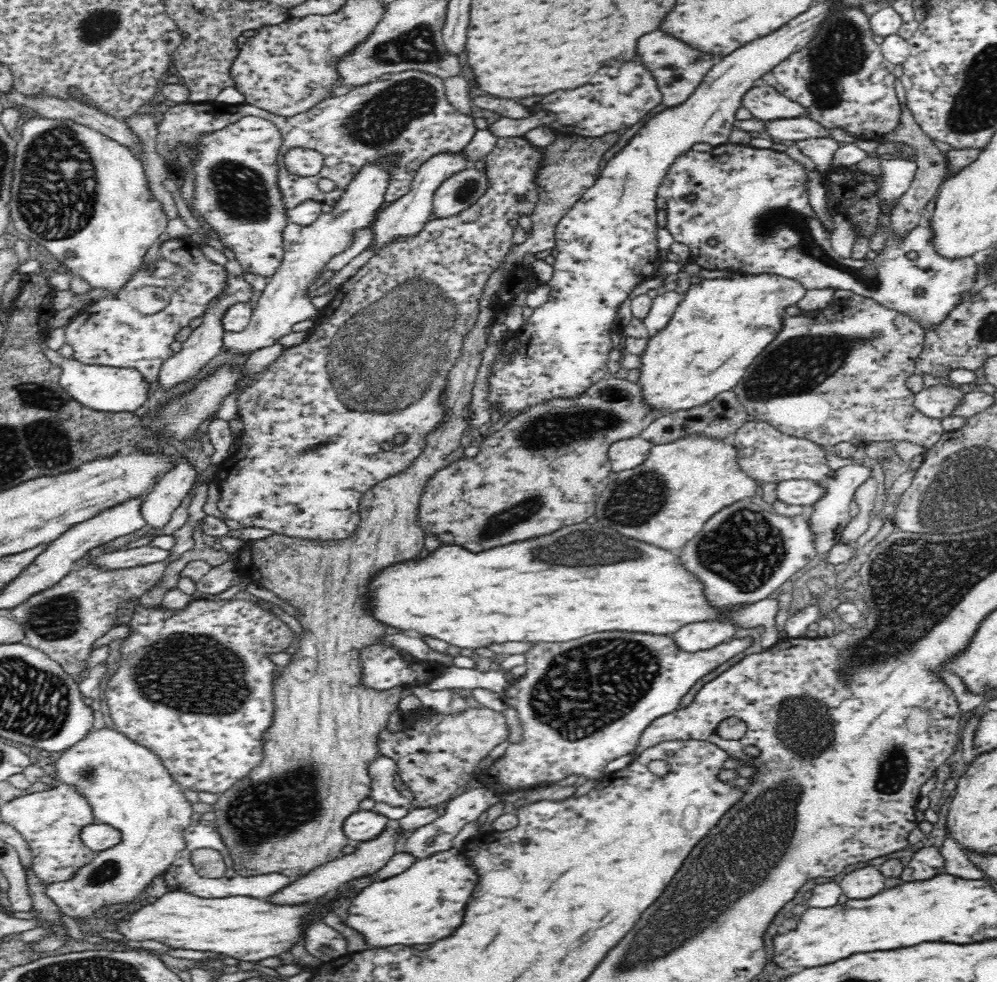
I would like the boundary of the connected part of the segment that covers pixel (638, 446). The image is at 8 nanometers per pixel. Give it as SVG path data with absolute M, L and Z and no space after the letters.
M642 436L612 443L608 447L611 470L618 473L640 466L646 460L652 445Z

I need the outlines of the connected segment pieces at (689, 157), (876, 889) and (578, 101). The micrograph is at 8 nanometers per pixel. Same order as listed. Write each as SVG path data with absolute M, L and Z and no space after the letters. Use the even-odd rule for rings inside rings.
M728 142L725 144L716 145L710 152L694 152L694 150L686 150L682 152L678 158L674 159L670 166L665 170L664 176L661 178L660 184L656 189L656 194L660 198L666 200L666 222L668 225L665 227L669 230L669 233L674 237L676 242L680 244L686 244L690 248L689 261L694 264L700 265L706 270L725 270L732 274L748 274L748 275L760 275L760 274L772 274L782 276L784 279L792 279L799 281L799 283L807 290L822 290L824 288L832 288L835 290L851 290L853 293L866 298L872 298L876 302L887 306L888 308L896 309L906 315L912 320L920 323L920 326L924 328L931 327L933 324L944 320L944 317L958 304L959 294L962 291L969 291L972 288L976 288L975 282L975 270L977 264L974 259L964 258L958 260L946 260L937 256L935 250L931 246L931 230L925 223L916 226L916 228L901 240L901 238L895 238L893 234L890 234L888 242L886 242L886 248L880 252L874 259L862 259L854 260L850 258L842 258L838 254L834 253L832 249L832 242L830 241L830 232L828 232L819 217L816 215L815 208L810 203L810 189L808 189L808 180L810 180L810 173L806 170L806 166L802 161L798 161L795 158L790 157L785 152L776 152L776 150L762 150L762 148L752 148L752 146L744 144L733 144ZM713 238L716 240L716 245L711 246L708 241ZM908 252L916 252L918 258L908 258Z
M866 866L848 873L848 876L844 876L837 885L846 898L866 899L884 890L885 879L876 867Z
M634 56L632 60L620 62L618 66L604 66L592 82L584 84L582 88L556 92L552 96L544 96L536 108L533 108L533 116L530 119L500 118L486 129L496 139L523 137L526 132L536 126L547 126L564 135L580 135L592 139L600 139L601 136L611 132L624 131L629 126L638 124L640 120L650 118L650 114L658 108L656 104L663 102L663 95L659 90L659 82L652 70L644 66L642 56Z

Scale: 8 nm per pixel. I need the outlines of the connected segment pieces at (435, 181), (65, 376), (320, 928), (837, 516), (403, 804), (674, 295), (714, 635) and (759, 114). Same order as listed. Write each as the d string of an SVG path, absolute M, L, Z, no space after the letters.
M454 152L454 154L438 154L438 156L432 156L430 160L426 160L414 182L412 182L412 188L410 192L402 195L396 199L387 210L384 210L380 214L380 219L374 226L374 242L376 250L383 247L388 241L391 241L395 236L410 236L414 233L420 232L420 229L430 220L430 216L433 214L433 194L434 191L443 183L451 174L462 170L463 168L469 167L469 163L464 160L464 154L462 152Z
M38 338L42 352L48 360L62 364L64 372L60 374L61 387L76 402L85 407L104 412L131 412L146 405L149 387L141 380L139 372L135 369L100 368L97 364L84 364L83 362L61 357L56 350L52 350L45 342L45 338Z
M325 923L308 928L304 947L324 963L348 954L346 937Z
M852 463L835 470L826 482L826 496L822 500L818 500L813 511L810 512L810 521L812 521L812 529L816 531L816 549L818 552L825 553L830 550L832 545L840 541L842 530L848 522L850 522L849 506L855 496L856 490L866 480L873 478L874 470L870 466L859 463Z
M377 756L367 764L371 778L371 798L375 802L372 811L383 814L396 822L412 809L411 803L396 790L394 774L396 763L384 756Z
M680 291L664 292L652 299L649 313L643 318L650 336L654 336L661 328L664 328L665 324L668 324L682 300L684 300L684 294Z
M690 624L688 628L682 628L676 632L676 636L670 636L676 646L682 652L700 652L700 650L712 650L718 644L724 644L730 640L736 632L732 628L724 628L724 624Z
M757 83L743 99L752 116L764 123L787 120L788 118L809 118L808 110L782 95L776 89Z

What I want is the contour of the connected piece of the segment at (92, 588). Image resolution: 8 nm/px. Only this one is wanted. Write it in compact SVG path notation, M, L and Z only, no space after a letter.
M204 484L197 488L196 496L187 508L186 523L172 532L176 546L168 551L166 560L114 571L100 571L90 564L77 566L58 585L11 609L14 619L24 628L26 643L62 664L68 674L76 672L80 676L86 668L94 642L116 625L118 604L138 600L162 578L171 562L179 560L183 552L194 547L195 525L206 516L202 508L206 500L207 485Z

